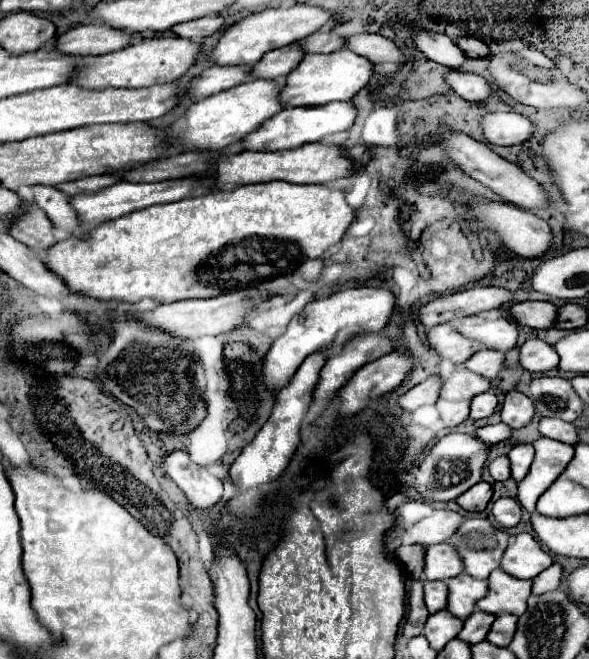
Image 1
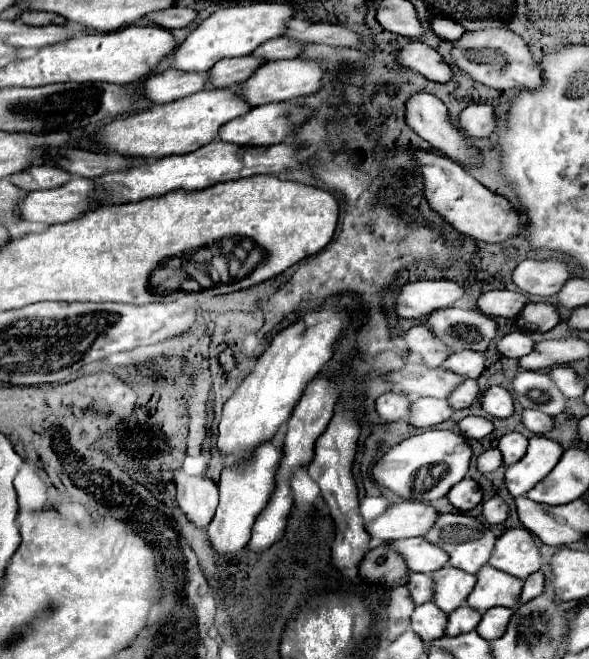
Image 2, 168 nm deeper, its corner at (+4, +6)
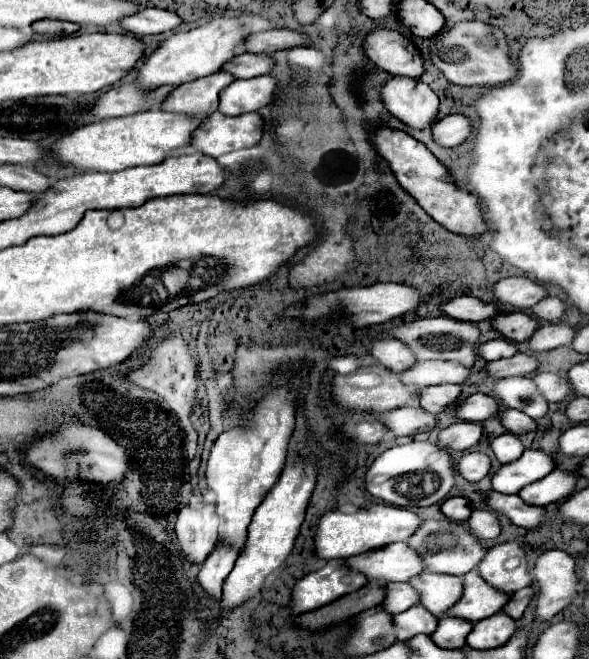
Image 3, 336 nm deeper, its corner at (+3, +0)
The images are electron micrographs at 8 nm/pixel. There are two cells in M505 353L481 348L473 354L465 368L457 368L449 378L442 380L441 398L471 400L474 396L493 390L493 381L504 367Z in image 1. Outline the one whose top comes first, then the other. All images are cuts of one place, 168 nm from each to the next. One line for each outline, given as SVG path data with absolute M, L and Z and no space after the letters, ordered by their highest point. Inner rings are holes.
M481 348L465 362L465 368L493 382L503 369L505 359L505 353L501 351Z
M457 368L449 378L442 380L441 398L471 400L474 396L493 390L493 382L467 368Z

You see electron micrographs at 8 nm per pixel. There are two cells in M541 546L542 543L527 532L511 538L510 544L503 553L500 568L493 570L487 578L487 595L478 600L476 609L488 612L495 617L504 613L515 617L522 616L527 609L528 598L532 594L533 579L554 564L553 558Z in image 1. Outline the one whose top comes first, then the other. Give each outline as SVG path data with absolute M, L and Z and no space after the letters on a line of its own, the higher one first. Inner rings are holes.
M527 532L511 538L503 553L500 569L519 579L534 579L554 564L553 558L543 550L542 543Z
M497 568L487 581L487 595L478 600L476 609L495 617L504 613L520 617L525 613L532 594L533 579L515 578Z

